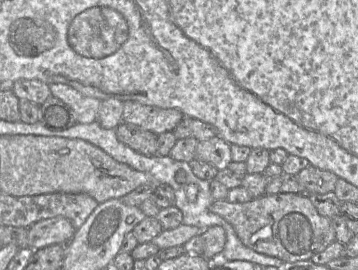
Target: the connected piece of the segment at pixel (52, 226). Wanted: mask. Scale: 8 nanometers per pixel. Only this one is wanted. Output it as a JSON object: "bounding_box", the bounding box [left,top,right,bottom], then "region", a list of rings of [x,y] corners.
{"bounding_box":[28,217,75,251],"region":[[[64,217],[40,220],[28,227],[28,247],[35,251],[49,245],[60,244],[72,239],[75,231],[71,222]]]}

